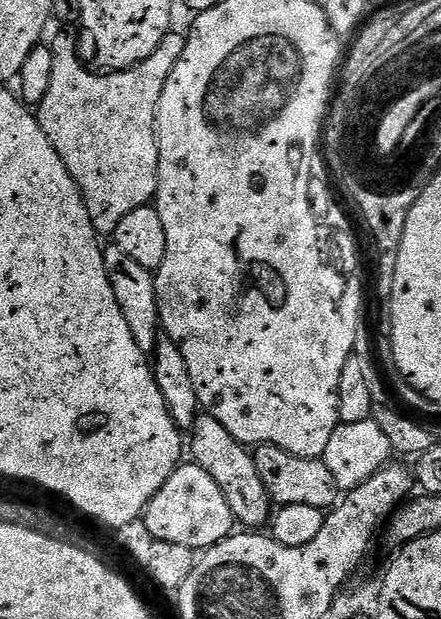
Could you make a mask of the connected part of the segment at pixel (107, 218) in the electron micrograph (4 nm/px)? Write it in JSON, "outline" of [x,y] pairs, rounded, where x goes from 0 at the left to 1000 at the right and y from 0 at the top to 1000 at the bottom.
{"outline":[[[383,52],[374,63],[365,63],[365,76],[356,76],[338,95],[297,111],[236,116],[236,124],[197,113],[200,107],[179,92],[168,58],[134,60],[120,71],[120,128],[111,128],[111,147],[102,147],[102,160],[93,160],[84,173],[88,204],[93,212],[102,212],[111,231],[120,231],[120,244],[138,250],[138,263],[147,263],[156,283],[179,297],[202,354],[227,380],[256,380],[265,373],[265,360],[274,360],[293,341],[311,341],[311,334],[349,326],[361,294],[354,215],[361,162],[401,95],[410,95],[410,82],[420,82],[422,68],[413,52]]]}

